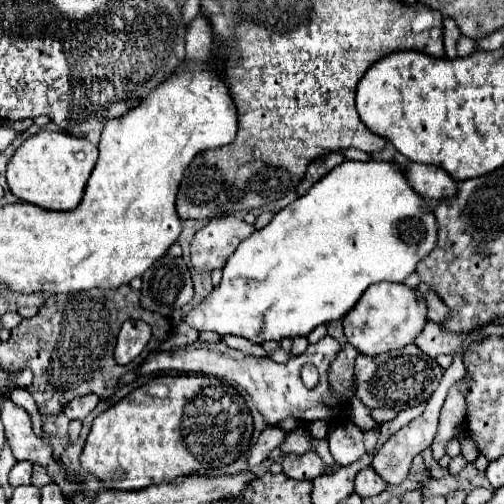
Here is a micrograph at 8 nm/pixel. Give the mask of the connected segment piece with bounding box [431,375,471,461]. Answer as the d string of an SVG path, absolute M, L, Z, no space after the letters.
M467 375L457 381L455 385L451 385L449 393L447 393L447 399L443 403L443 409L441 409L441 417L439 417L439 427L437 427L437 433L435 433L435 439L431 443L431 451L433 451L433 459L439 461L447 451L447 443L457 437L461 431L465 431L465 415L467 415L467 409L465 409L465 391L469 387L471 381L467 381Z

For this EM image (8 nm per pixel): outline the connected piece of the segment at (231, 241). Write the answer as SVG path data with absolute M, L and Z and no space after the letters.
M219 215L211 219L203 229L199 229L191 241L191 265L199 273L213 273L215 269L223 269L227 259L233 255L237 245L253 233L253 225L247 225L241 217L235 215Z

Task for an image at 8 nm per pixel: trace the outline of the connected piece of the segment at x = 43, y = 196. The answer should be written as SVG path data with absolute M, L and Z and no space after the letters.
M39 131L13 153L7 165L7 185L13 195L27 203L53 211L71 211L83 197L83 189L95 161L97 147L87 139L77 139L55 131Z

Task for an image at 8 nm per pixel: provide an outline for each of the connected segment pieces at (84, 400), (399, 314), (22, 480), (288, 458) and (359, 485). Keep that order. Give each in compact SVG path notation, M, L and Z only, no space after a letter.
M83 395L83 397L75 397L73 401L67 403L67 409L65 409L65 415L69 419L85 419L97 405L99 397L95 395Z
M379 283L371 285L371 289L367 289L367 293L359 299L359 305L355 305L355 309L343 317L343 329L347 341L359 353L375 357L413 343L423 333L427 321L427 303L421 293L403 283Z
M19 461L19 463L15 463L15 467L9 473L9 485L15 489L19 485L31 483L31 467L33 467L31 461Z
M303 453L303 455L285 455L283 459L283 473L291 479L307 479L313 481L321 477L323 471L323 461L315 453Z
M371 467L361 469L361 471L357 473L357 477L355 477L355 493L357 493L361 499L375 497L375 495L379 495L385 487L387 487L387 483L385 483Z

